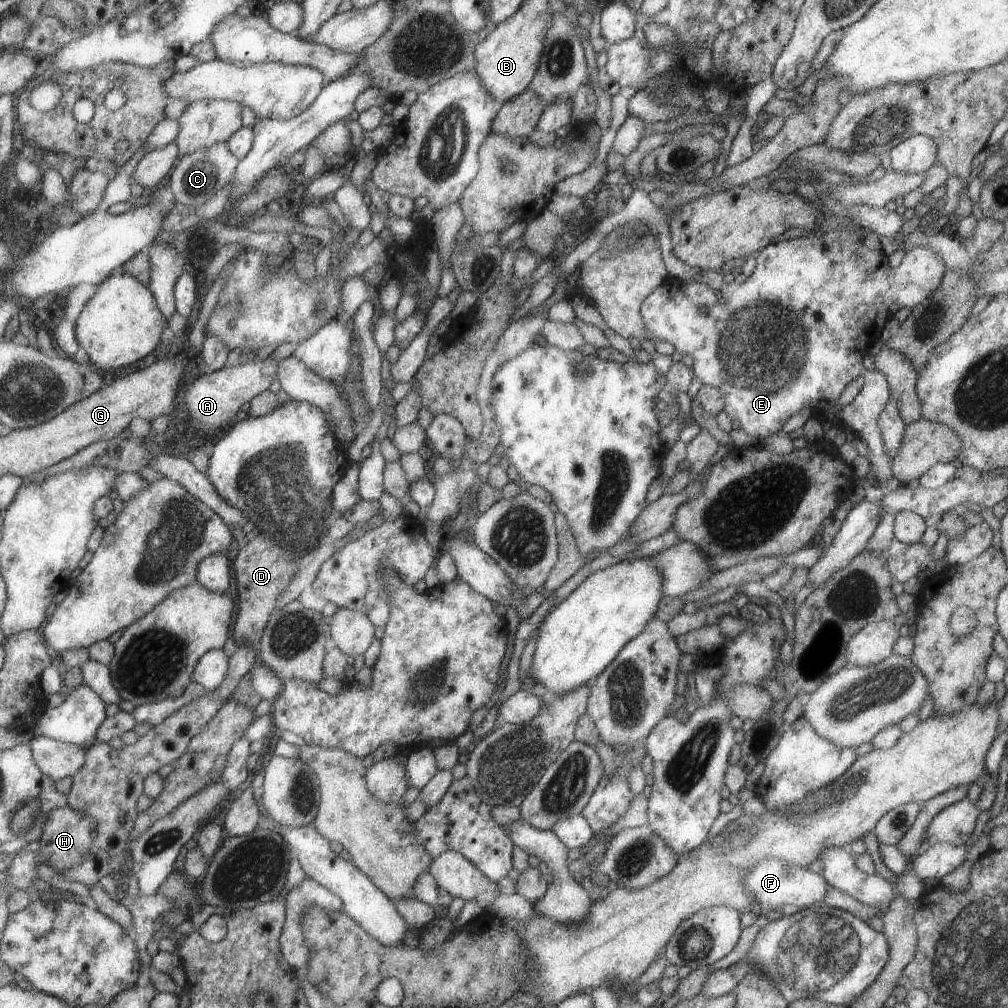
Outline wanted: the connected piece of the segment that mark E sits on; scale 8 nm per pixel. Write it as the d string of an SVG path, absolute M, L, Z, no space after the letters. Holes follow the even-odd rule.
M843 226L843 228L837 228L837 230L829 230L821 235L814 236L812 232L807 232L806 236L801 236L795 239L789 239L785 241L769 243L764 246L756 255L756 265L750 276L741 284L731 282L723 284L719 288L719 294L711 286L699 281L699 280L681 280L677 277L667 276L663 284L660 284L645 297L645 300L640 304L641 320L643 320L643 326L647 330L647 338L651 342L653 340L665 340L669 344L675 347L675 350L681 354L688 354L692 360L693 365L690 367L693 370L693 377L699 380L700 385L715 386L719 392L721 392L721 398L723 398L723 412L727 414L730 420L737 422L739 428L753 436L753 438L761 443L764 438L777 432L781 429L781 426L787 422L787 419L792 414L799 412L803 406L809 406L812 411L812 415L820 415L821 420L825 424L829 425L830 420L835 420L839 424L839 429L851 430L853 435L856 435L859 439L865 441L865 446L869 449L867 452L866 460L868 461L868 471L875 480L877 480L880 486L884 485L889 478L892 477L890 459L891 456L888 451L885 450L877 421L887 404L887 400L890 397L890 390L885 380L885 376L879 371L867 370L863 367L861 359L866 353L869 353L877 346L877 339L881 334L881 330L884 328L885 322L888 321L892 312L889 310L891 304L903 308L913 308L917 306L919 302L923 302L941 282L943 274L946 272L945 264L941 262L941 258L925 248L925 246L915 246L915 248L907 249L900 262L899 266L892 268L887 262L887 256L881 252L880 249L871 250L867 248L864 243L864 238L859 235L857 230L853 230L852 226ZM856 376L861 376L864 383L859 390L858 394L851 400L846 406L841 406L837 410L831 410L832 406L837 406L837 398L839 394L850 380L853 380Z

